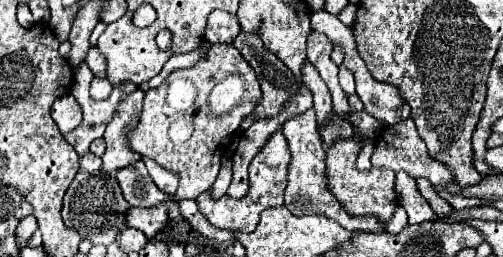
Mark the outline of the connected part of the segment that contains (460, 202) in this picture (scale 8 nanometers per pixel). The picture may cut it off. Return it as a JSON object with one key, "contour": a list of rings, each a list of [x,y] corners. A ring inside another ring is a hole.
{"contour":[[[433,187],[438,195],[445,199],[456,210],[462,210],[465,208],[475,207],[475,205],[480,205],[480,201],[478,199],[454,195],[442,187]]]}

